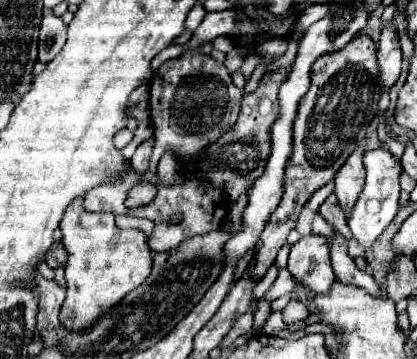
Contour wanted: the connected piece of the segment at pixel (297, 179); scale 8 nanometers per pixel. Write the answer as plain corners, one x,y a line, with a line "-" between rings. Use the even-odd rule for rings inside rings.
367,35
351,39
343,49
333,51
317,59
311,67
311,87
301,97
301,107
297,109
297,119
293,123
293,155
289,157
289,167
285,167
285,193
277,211
273,211
257,251
253,255
253,275
263,279
267,269
275,263
277,251
285,245
289,231
297,225
297,217
311,195
329,183
351,151
357,147
363,129
377,113
377,103
381,99
379,71
377,71
377,47

